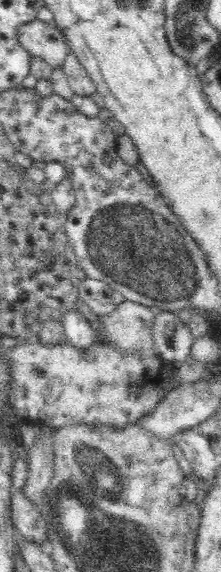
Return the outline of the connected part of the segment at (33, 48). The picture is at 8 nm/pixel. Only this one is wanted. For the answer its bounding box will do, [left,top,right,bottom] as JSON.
[16,19,69,69]

